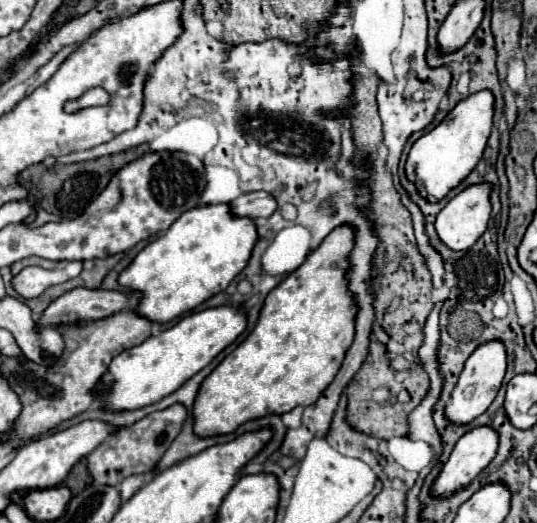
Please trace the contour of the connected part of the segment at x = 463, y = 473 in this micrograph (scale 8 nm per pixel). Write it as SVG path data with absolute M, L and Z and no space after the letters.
M476 426L468 430L454 446L438 480L432 486L434 494L450 496L468 486L496 456L498 432L492 426Z

